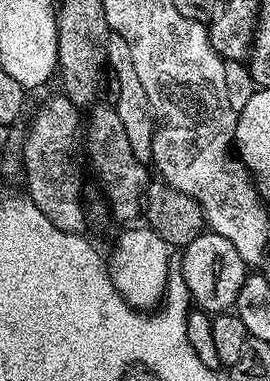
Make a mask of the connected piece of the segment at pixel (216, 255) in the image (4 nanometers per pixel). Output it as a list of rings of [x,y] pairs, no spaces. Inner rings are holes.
[[[211,230],[201,231],[194,242],[183,245],[184,257],[180,260],[180,272],[184,275],[184,284],[191,303],[197,309],[209,314],[224,314],[235,305],[238,290],[250,274],[249,265],[245,264],[242,254],[234,250],[234,245],[226,242],[222,234]]]

